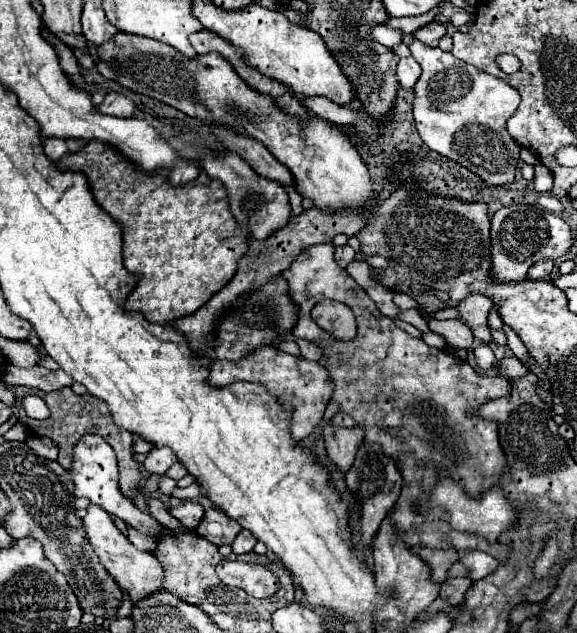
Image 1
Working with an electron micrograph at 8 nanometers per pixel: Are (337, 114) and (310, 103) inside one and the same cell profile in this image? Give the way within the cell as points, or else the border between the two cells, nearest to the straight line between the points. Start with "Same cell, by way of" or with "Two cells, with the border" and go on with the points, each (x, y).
Same cell, by way of (324, 106)

